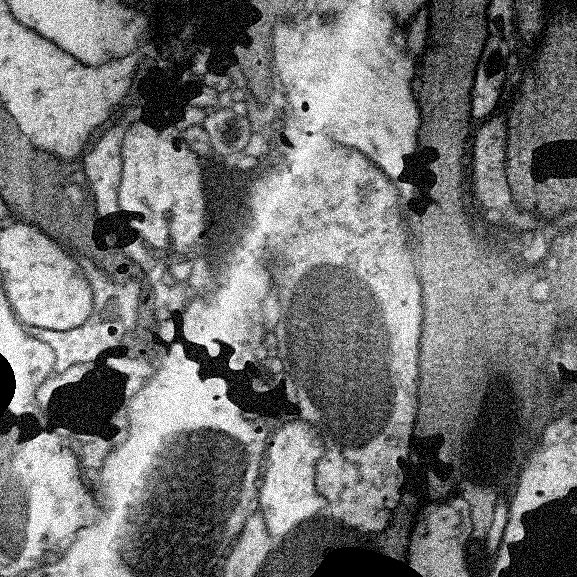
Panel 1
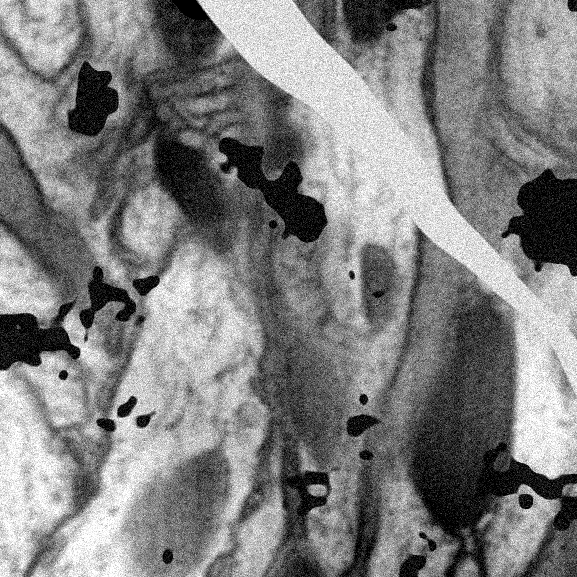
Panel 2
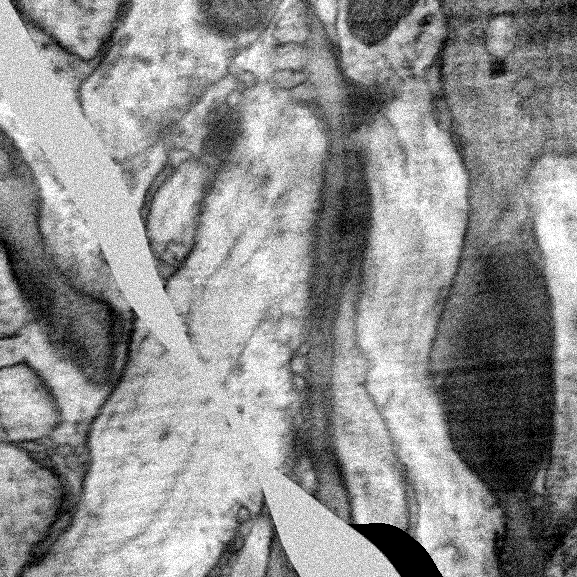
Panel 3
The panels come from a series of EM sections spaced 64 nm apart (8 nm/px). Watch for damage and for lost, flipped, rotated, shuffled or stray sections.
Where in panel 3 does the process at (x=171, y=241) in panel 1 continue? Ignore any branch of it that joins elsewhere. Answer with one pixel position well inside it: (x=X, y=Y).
(x=171, y=226)

